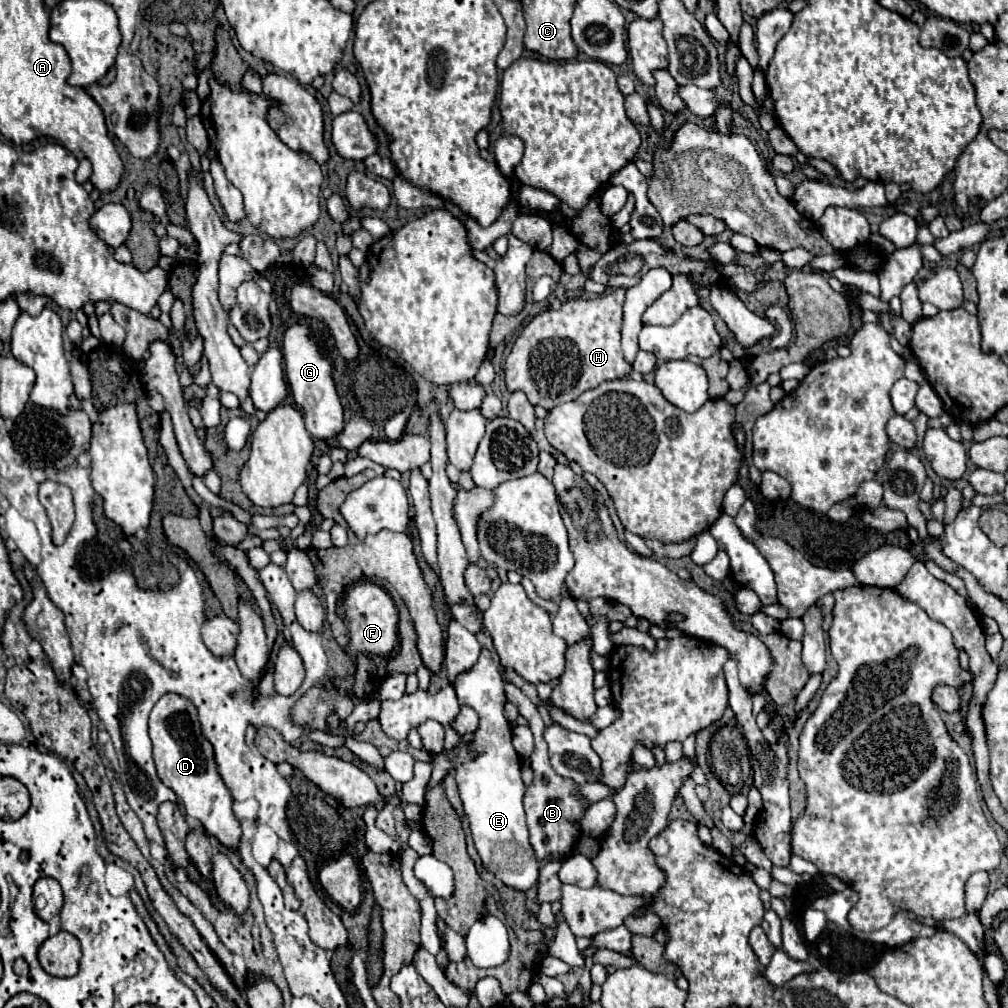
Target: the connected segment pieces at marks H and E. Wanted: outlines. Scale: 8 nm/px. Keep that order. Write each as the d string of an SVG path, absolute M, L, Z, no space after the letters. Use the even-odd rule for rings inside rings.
M617 288L597 298L573 298L559 310L537 314L519 334L505 362L509 392L523 390L533 406L547 410L575 400L603 380L627 378L633 366L621 352L621 316L625 290Z
M483 650L479 654L479 660L467 672L455 678L453 688L457 692L459 704L473 708L479 714L479 726L473 732L473 740L467 744L467 748L471 748L477 756L455 768L455 780L463 810L469 820L475 850L487 872L495 874L505 886L517 892L527 892L531 886L537 884L539 862L529 844L529 834L525 826L525 810L521 802L525 794L525 784L519 772L519 754L511 744L511 724L503 716L507 696L499 662L491 652Z

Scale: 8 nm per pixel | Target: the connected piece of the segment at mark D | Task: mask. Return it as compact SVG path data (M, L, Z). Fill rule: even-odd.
M165 694L151 710L149 736L161 782L177 794L177 800L183 804L187 816L197 818L209 836L217 838L225 848L235 852L241 840L241 826L231 810L231 794L217 774L213 748L205 742L205 738L201 738L195 706L177 694Z

